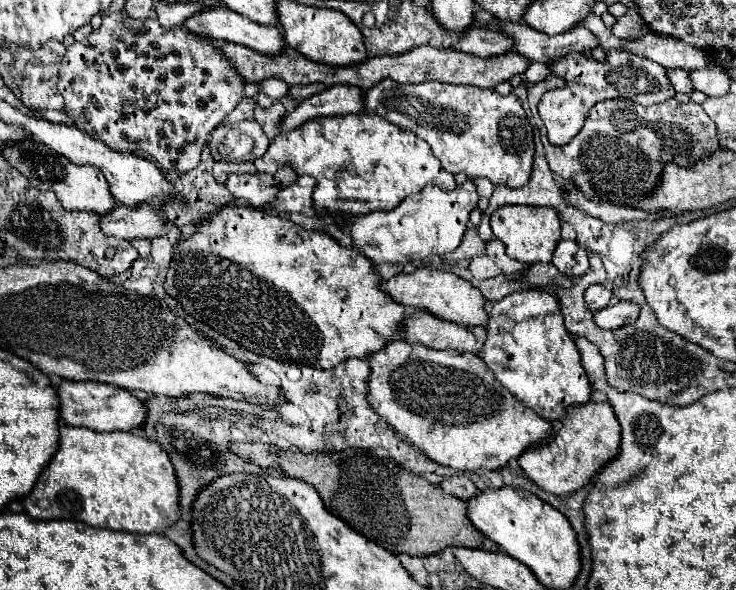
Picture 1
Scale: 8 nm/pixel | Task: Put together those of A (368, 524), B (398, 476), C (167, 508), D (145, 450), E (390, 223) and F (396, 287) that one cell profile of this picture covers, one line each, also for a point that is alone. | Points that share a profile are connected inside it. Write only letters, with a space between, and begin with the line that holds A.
A B
C D
E
F

